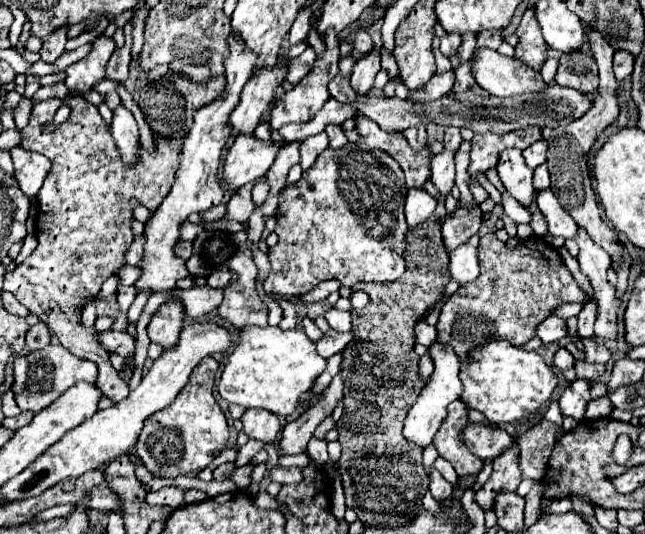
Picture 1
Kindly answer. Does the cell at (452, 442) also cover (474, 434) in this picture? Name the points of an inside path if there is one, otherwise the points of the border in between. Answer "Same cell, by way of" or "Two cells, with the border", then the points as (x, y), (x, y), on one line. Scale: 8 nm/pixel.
Two cells, with the border (470, 423), (462, 434), (463, 441), (469, 451), (480, 457), (484, 462)

